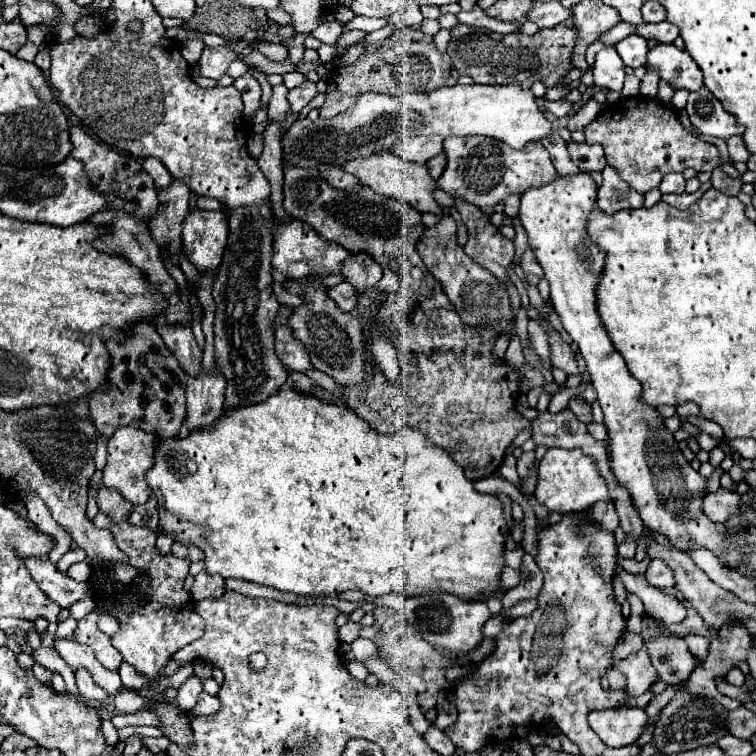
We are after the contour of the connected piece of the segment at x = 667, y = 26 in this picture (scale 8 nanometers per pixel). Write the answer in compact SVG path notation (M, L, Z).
M665 20L659 24L641 24L641 26L637 26L637 34L645 36L647 40L655 38L659 42L673 42L679 36L679 28Z

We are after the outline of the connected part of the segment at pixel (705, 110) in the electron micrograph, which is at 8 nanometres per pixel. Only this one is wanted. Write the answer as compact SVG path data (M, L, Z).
M707 88L691 92L685 110L689 114L691 124L697 126L707 136L727 140L735 134L745 132L745 126L741 126L733 114L725 112L721 102Z

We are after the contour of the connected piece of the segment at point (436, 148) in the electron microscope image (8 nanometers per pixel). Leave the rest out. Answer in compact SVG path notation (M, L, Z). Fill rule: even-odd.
M417 136L417 138L405 138L401 140L393 152L407 160L407 162L417 162L417 164L425 164L429 158L437 156L439 152L443 152L443 138L441 136Z

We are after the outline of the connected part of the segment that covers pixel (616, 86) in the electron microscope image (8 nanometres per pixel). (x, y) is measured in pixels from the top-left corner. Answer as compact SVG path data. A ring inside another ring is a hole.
M613 46L603 48L597 54L595 66L593 66L593 80L595 80L595 86L607 88L613 92L619 92L623 88L625 64Z

